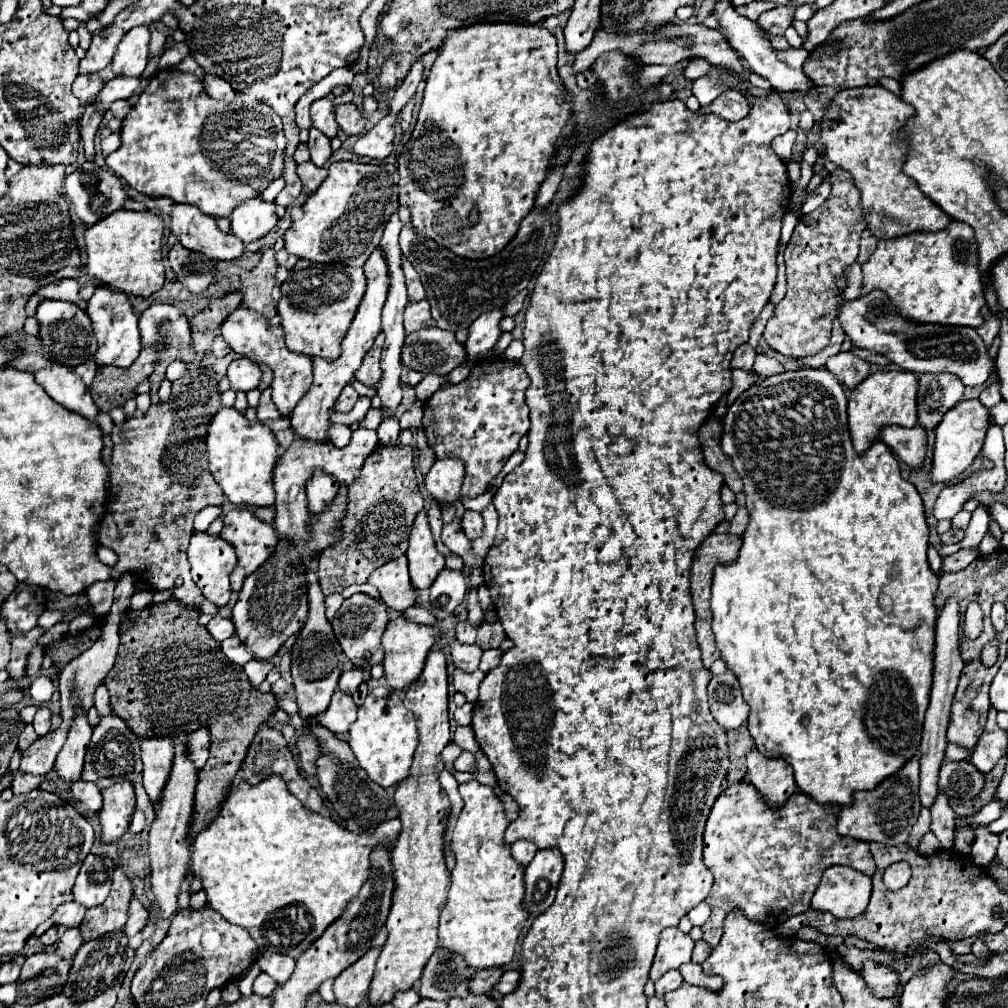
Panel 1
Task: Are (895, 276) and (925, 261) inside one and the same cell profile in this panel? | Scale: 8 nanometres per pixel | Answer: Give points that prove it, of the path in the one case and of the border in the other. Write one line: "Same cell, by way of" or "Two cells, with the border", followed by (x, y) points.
Same cell, by way of (899, 277)

